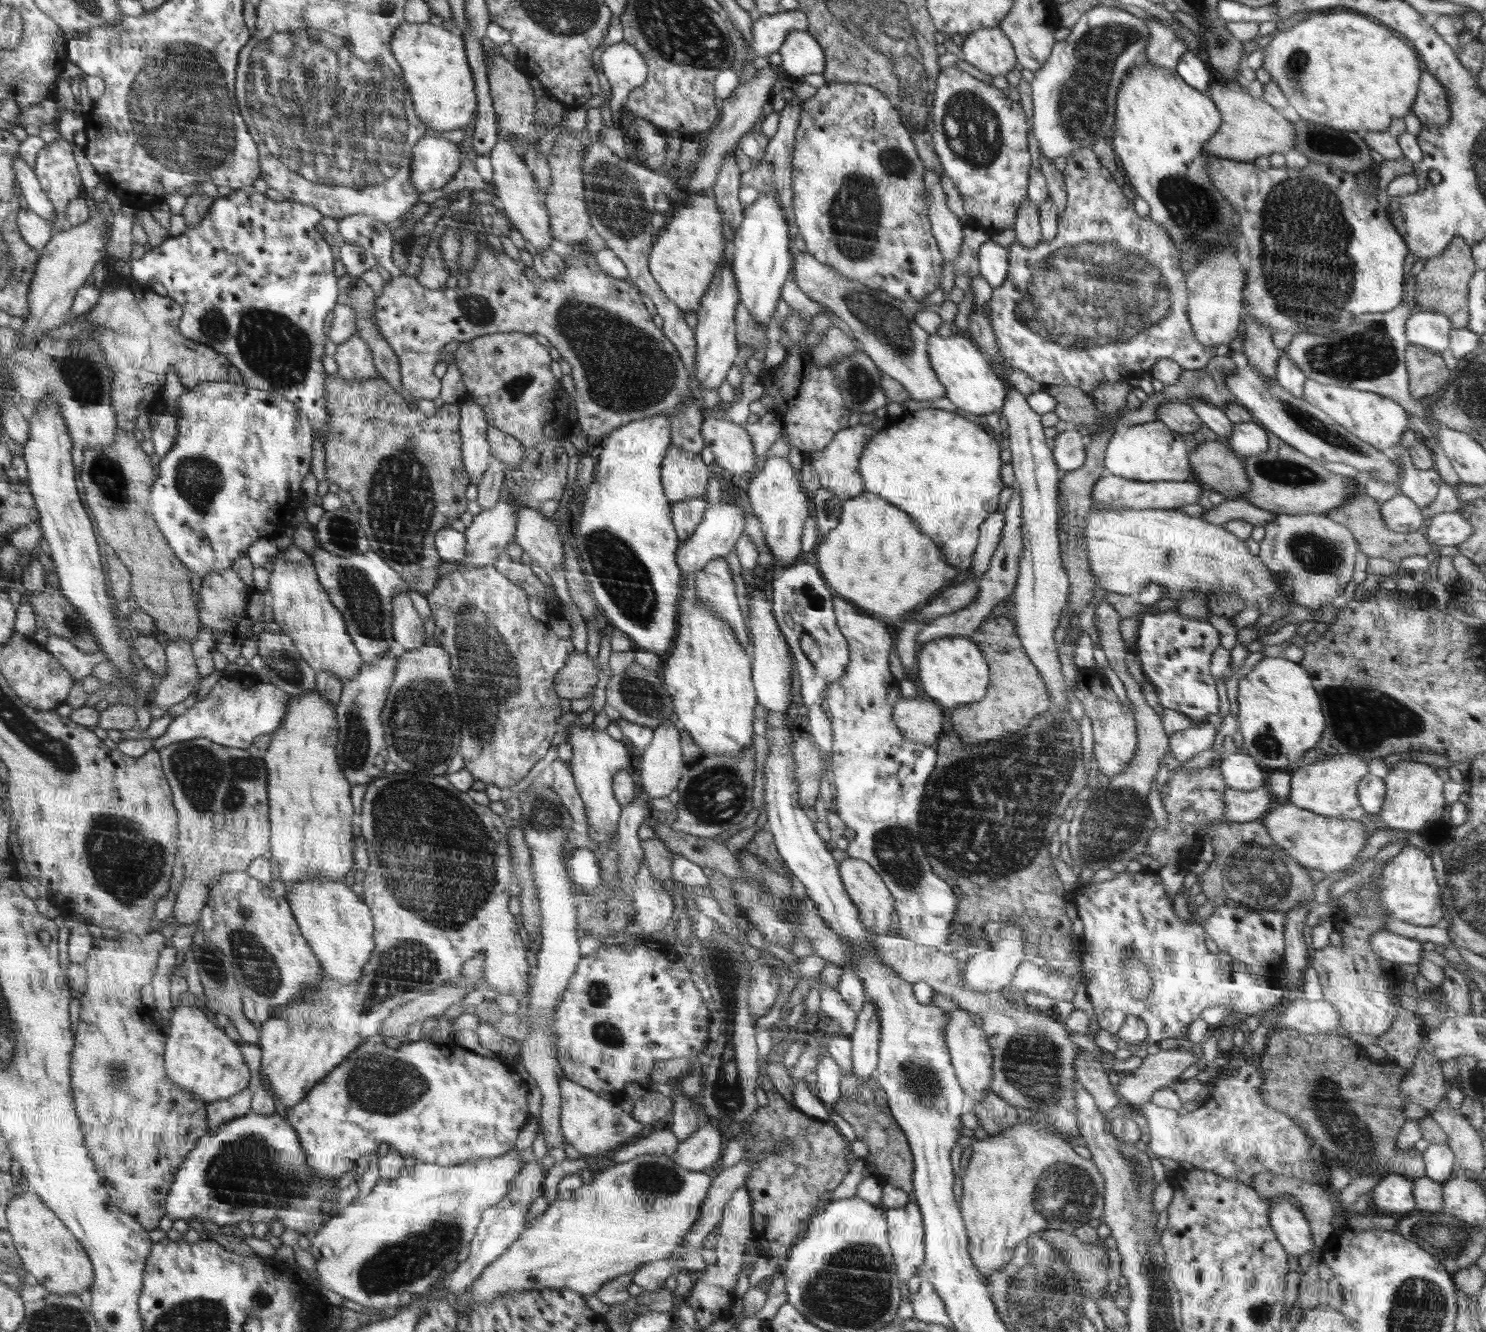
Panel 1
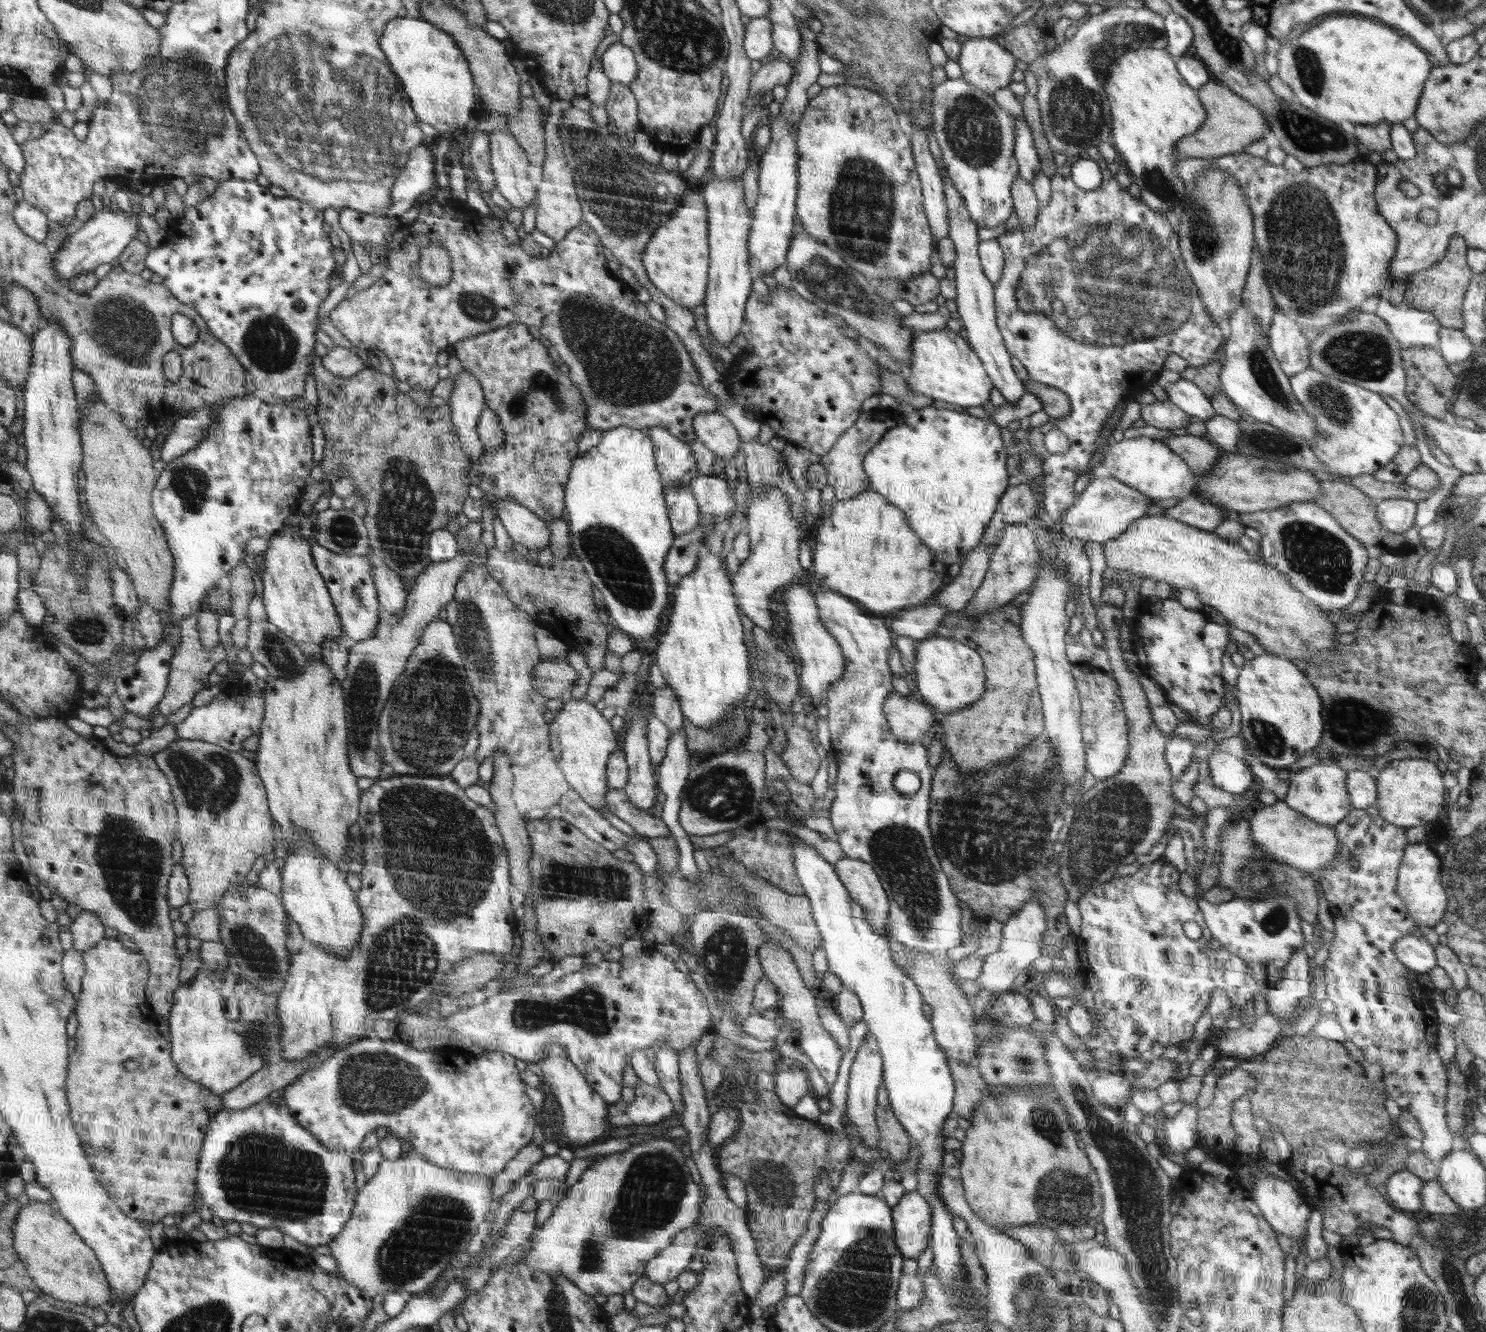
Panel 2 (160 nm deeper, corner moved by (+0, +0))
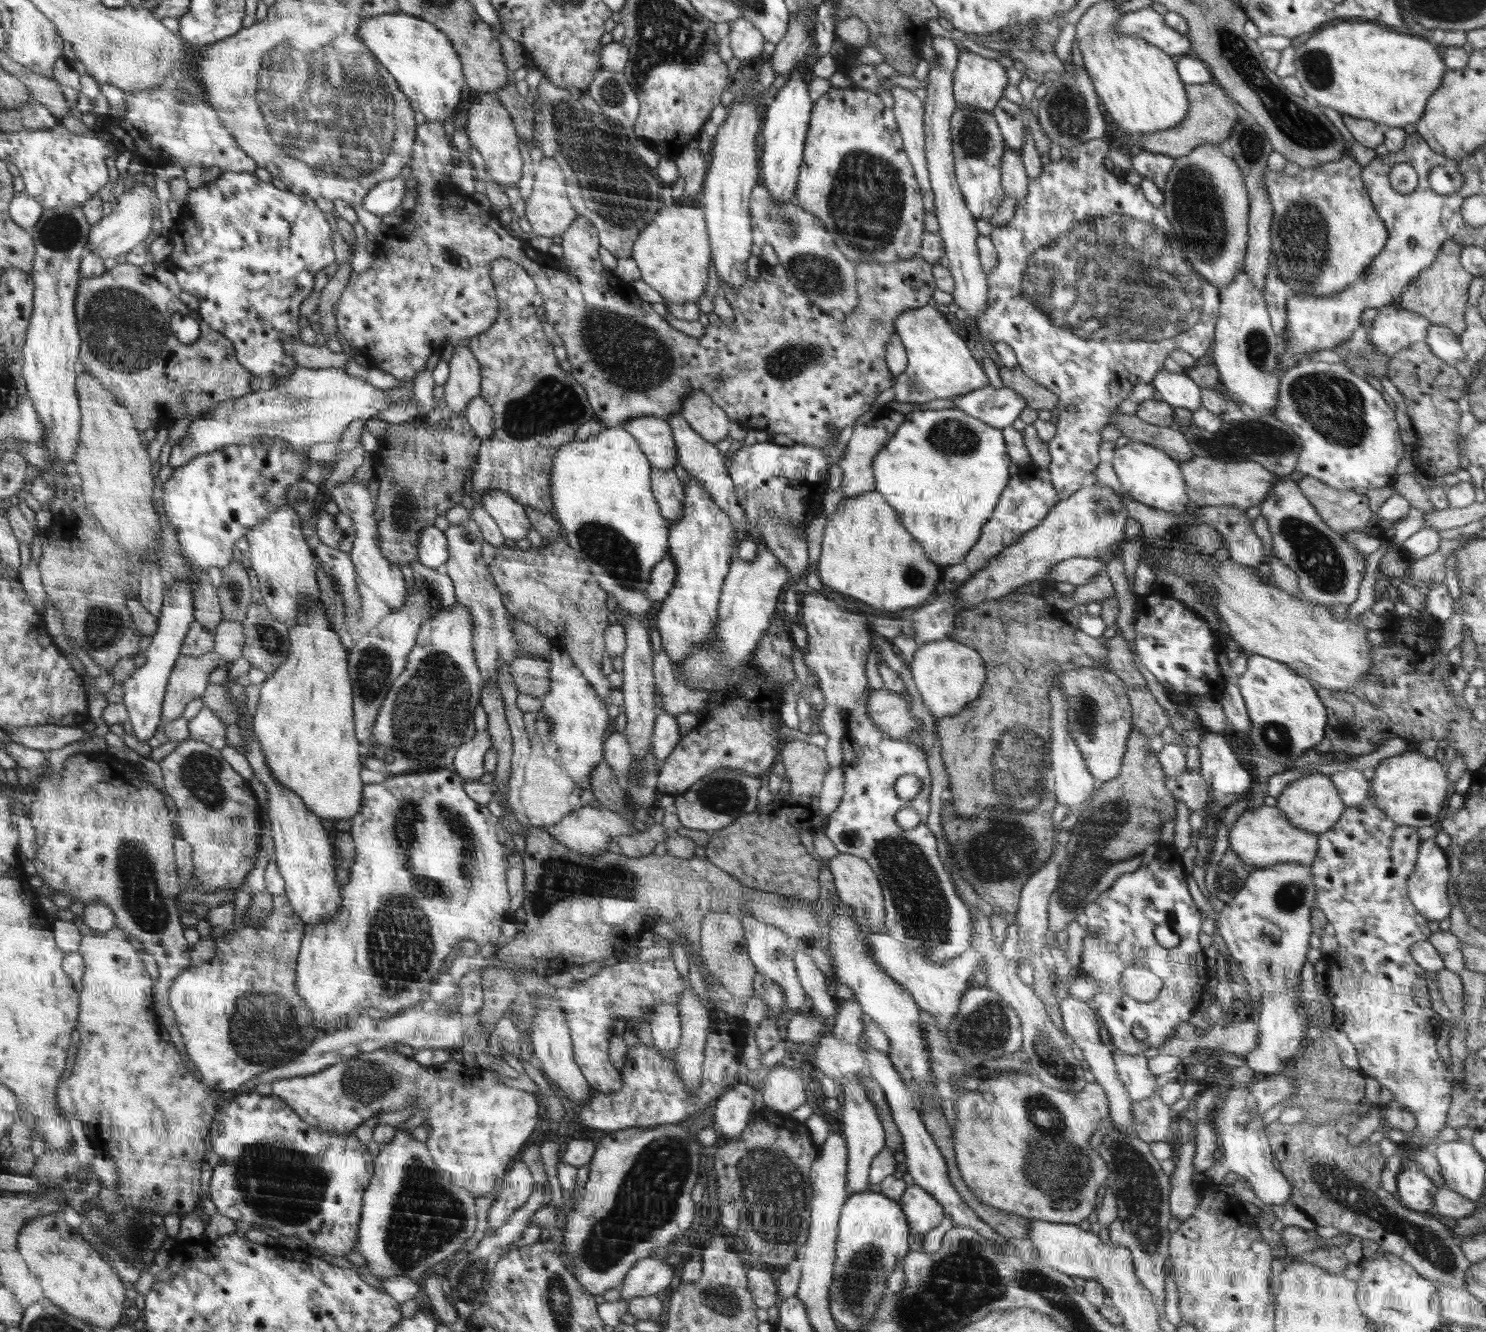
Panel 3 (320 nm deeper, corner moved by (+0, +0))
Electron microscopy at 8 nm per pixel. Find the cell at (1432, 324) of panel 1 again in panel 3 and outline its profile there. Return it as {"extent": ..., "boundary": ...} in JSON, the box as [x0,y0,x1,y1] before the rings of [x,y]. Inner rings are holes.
{"extent":[1367,303,1431,357],"boundary":[[[1391,303],[1379,308],[1378,315],[1371,322],[1370,327],[1367,330],[1367,337],[1375,350],[1391,357],[1393,354],[1408,348],[1413,342],[1423,341],[1430,323],[1431,322],[1427,318],[1424,318],[1411,310],[1393,307]]]}

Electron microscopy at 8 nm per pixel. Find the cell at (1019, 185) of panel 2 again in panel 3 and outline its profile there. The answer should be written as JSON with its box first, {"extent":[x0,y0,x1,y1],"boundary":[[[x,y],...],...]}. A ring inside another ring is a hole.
{"extent":[1001,145,1029,202],"boundary":[[[1008,145],[1005,146],[1001,158],[1001,183],[1005,196],[1013,198],[1016,202],[1025,199],[1029,176],[1019,154]]]}

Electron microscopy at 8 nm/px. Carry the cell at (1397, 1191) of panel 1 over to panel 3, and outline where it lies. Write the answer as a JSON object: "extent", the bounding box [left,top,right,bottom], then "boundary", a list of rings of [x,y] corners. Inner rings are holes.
{"extent":[1396,1162,1438,1213],"boundary":[[[1407,1162],[1396,1181],[1396,1196],[1405,1207],[1421,1213],[1433,1212],[1434,1197],[1438,1188],[1430,1182],[1422,1166],[1417,1162]]]}

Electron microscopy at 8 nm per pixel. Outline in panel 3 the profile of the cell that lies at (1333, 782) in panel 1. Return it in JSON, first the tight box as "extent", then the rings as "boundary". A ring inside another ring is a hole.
{"extent":[1277,772,1347,835],"boundary":[[[1314,772],[1288,783],[1277,798],[1277,807],[1285,814],[1292,826],[1321,835],[1332,830],[1334,823],[1338,822],[1347,806],[1340,800],[1337,788],[1330,777]]]}

